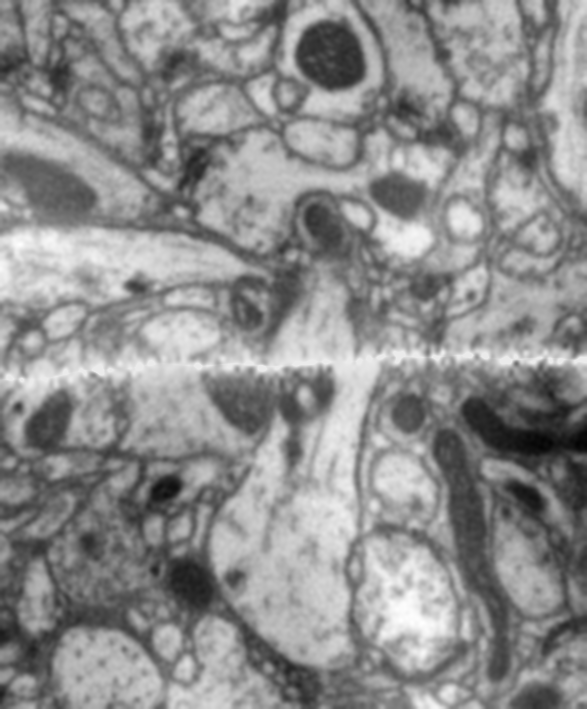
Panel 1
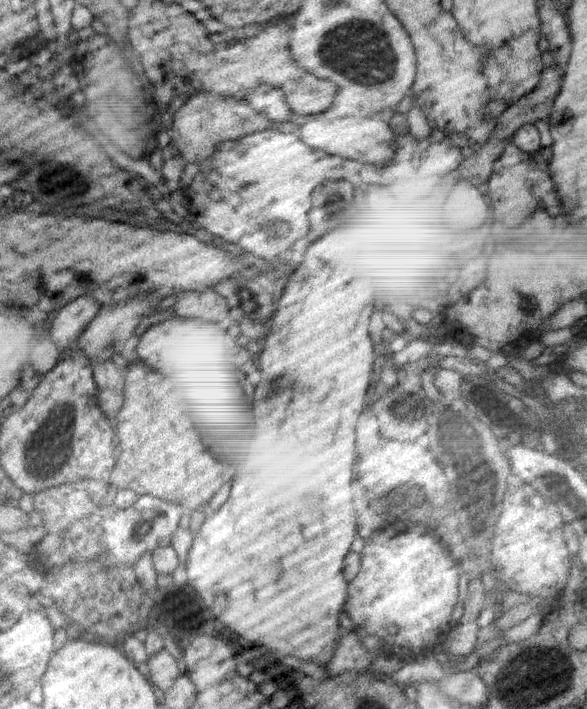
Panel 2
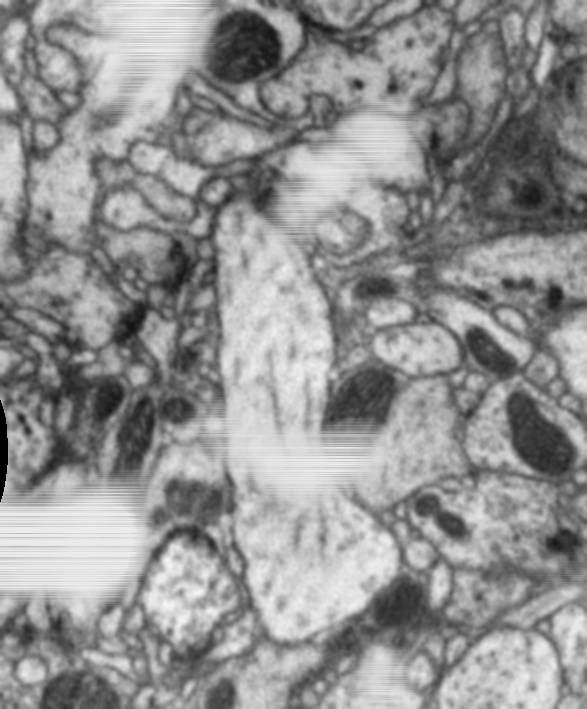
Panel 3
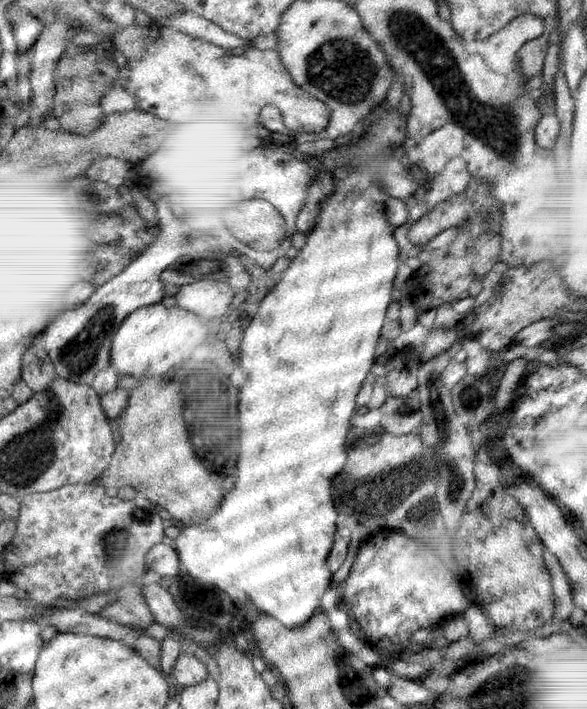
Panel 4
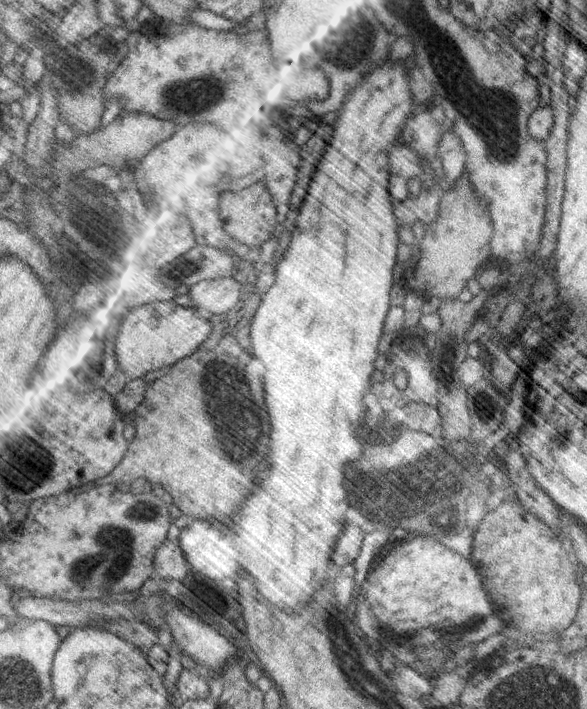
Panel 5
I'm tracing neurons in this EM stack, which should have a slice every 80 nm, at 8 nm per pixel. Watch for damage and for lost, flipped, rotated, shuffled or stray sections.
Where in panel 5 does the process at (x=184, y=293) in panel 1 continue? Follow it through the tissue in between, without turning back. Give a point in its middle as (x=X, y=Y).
(x=221, y=295)

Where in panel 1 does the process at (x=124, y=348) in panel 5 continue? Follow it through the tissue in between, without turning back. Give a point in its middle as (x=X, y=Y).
(x=179, y=332)

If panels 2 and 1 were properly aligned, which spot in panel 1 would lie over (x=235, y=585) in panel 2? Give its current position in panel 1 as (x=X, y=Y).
(x=247, y=568)

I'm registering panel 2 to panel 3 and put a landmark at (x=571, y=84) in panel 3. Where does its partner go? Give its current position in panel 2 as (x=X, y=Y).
(x=14, y=92)

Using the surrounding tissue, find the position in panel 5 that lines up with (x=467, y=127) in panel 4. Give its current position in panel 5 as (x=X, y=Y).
(x=462, y=110)

